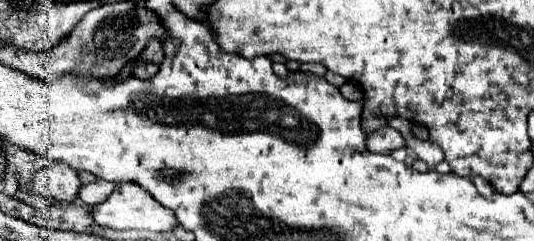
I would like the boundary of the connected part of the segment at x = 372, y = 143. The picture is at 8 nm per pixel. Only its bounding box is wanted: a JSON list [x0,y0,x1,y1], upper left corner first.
[366,127,404,153]

